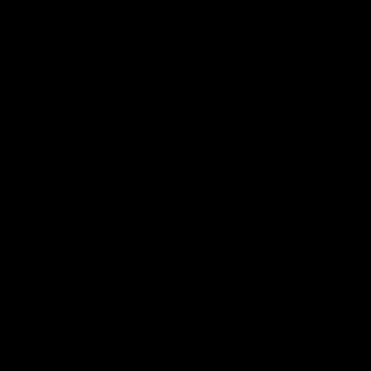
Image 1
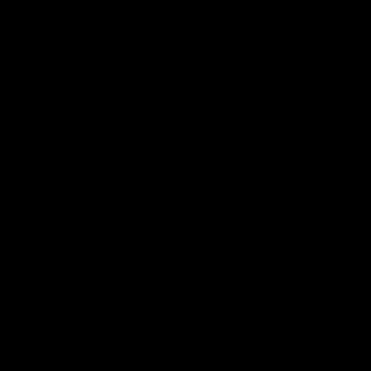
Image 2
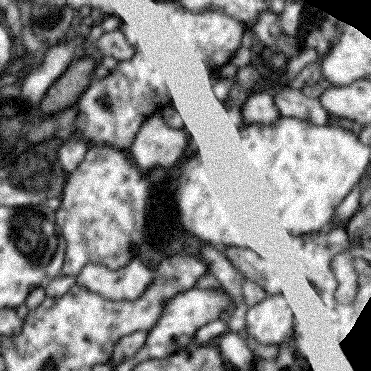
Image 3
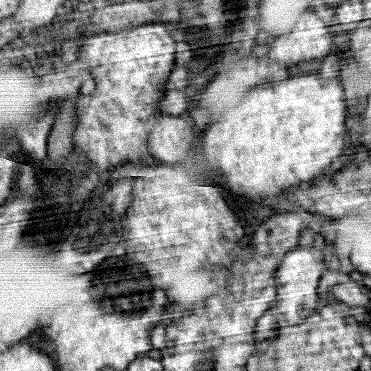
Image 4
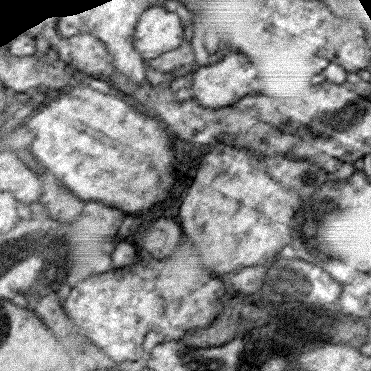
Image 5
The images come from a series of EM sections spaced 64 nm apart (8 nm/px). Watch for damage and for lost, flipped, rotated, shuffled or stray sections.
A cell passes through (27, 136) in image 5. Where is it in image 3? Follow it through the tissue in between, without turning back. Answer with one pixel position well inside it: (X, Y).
(370, 136)

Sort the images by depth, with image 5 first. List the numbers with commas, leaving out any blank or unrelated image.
5, 4, 3

